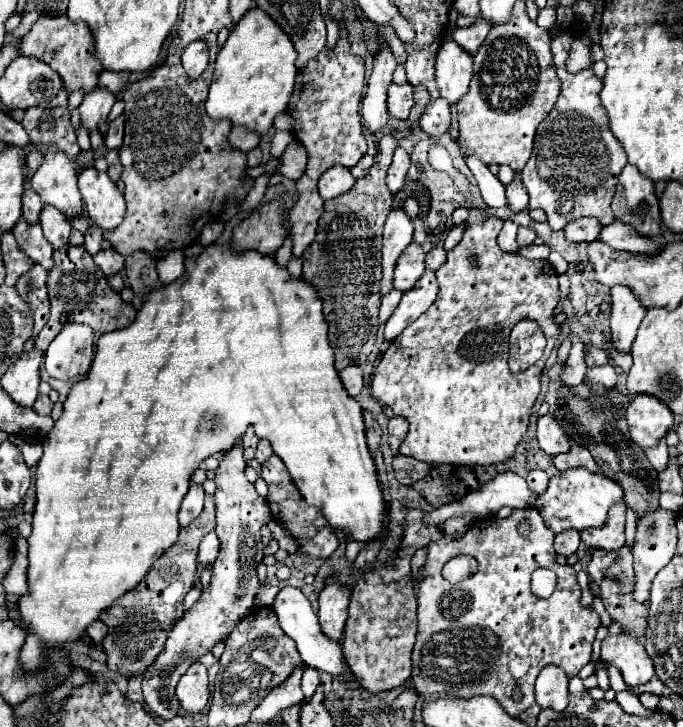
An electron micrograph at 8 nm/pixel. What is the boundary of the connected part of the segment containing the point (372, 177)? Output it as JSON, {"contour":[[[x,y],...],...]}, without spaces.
{"contour":[[[384,136],[378,142],[378,154],[374,156],[372,170],[362,180],[356,180],[350,192],[324,204],[324,212],[318,222],[318,234],[308,250],[302,254],[302,278],[318,290],[318,296],[324,302],[324,316],[330,324],[328,340],[336,356],[336,370],[344,370],[350,364],[364,364],[374,348],[380,328],[380,234],[386,216],[392,210],[392,194],[384,178],[392,164],[392,154],[396,146],[398,140],[394,136]]]}

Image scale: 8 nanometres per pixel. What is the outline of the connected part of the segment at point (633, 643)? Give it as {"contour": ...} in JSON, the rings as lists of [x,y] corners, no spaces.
{"contour":[[[626,632],[606,636],[602,640],[602,662],[616,666],[630,688],[646,684],[654,676],[652,660],[648,658],[640,640]]]}

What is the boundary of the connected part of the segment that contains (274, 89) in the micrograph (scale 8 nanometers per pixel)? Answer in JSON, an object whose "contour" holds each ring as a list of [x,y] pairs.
{"contour":[[[248,10],[244,18],[232,28],[226,44],[220,48],[218,58],[216,58],[216,68],[214,68],[214,78],[210,84],[210,94],[206,100],[206,112],[214,120],[230,120],[232,124],[246,126],[250,130],[258,130],[258,134],[266,134],[268,128],[272,126],[274,118],[278,112],[286,110],[286,104],[290,100],[292,88],[294,88],[294,78],[298,74],[298,68],[294,66],[298,54],[296,48],[292,46],[292,40],[288,34],[284,34],[264,10]]]}

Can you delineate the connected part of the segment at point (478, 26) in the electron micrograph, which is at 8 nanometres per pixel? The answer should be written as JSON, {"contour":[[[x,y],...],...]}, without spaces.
{"contour":[[[478,18],[472,26],[466,26],[466,28],[454,28],[452,30],[452,38],[470,54],[476,54],[476,50],[480,48],[480,44],[484,42],[486,34],[490,32],[490,26],[488,22],[484,22],[484,18]]]}

